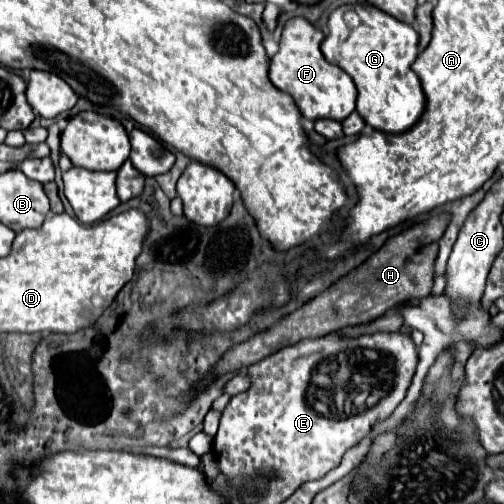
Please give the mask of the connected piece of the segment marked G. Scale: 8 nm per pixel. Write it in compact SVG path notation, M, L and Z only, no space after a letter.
M369 2L339 6L329 16L329 36L321 44L323 56L329 64L345 70L357 90L357 112L365 124L387 134L407 132L419 122L425 110L425 92L419 76L411 70L419 50L417 32L413 26L391 18Z

